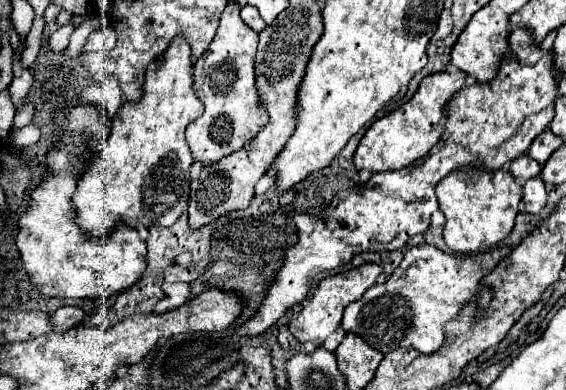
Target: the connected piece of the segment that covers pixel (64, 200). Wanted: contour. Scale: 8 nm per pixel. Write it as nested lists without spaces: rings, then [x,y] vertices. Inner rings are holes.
[[[86,104],[86,106],[70,106],[64,114],[58,116],[56,124],[60,126],[60,132],[68,132],[68,134],[54,138],[54,142],[60,142],[62,146],[58,146],[56,150],[46,154],[44,164],[48,166],[50,176],[46,180],[42,180],[42,184],[32,192],[30,206],[26,208],[26,212],[22,214],[22,218],[18,222],[19,231],[16,246],[20,250],[22,268],[28,272],[30,282],[44,296],[50,296],[50,298],[96,298],[98,300],[98,298],[108,298],[108,296],[120,294],[142,278],[142,272],[146,268],[146,244],[138,238],[136,230],[126,228],[124,224],[120,224],[120,228],[116,228],[112,232],[112,236],[102,242],[88,240],[88,236],[84,236],[84,232],[74,222],[74,206],[72,206],[72,194],[76,188],[76,180],[78,180],[80,172],[86,168],[86,158],[88,158],[88,154],[82,146],[82,140],[84,140],[84,136],[100,136],[104,130],[104,118],[94,106]]]

